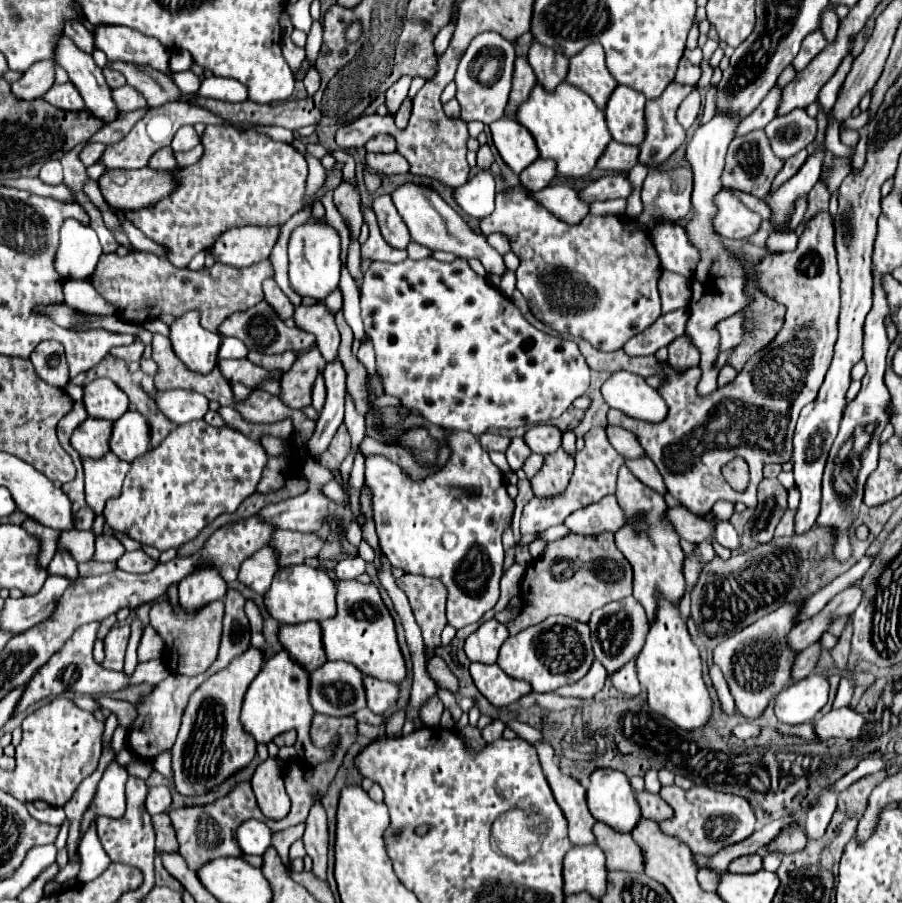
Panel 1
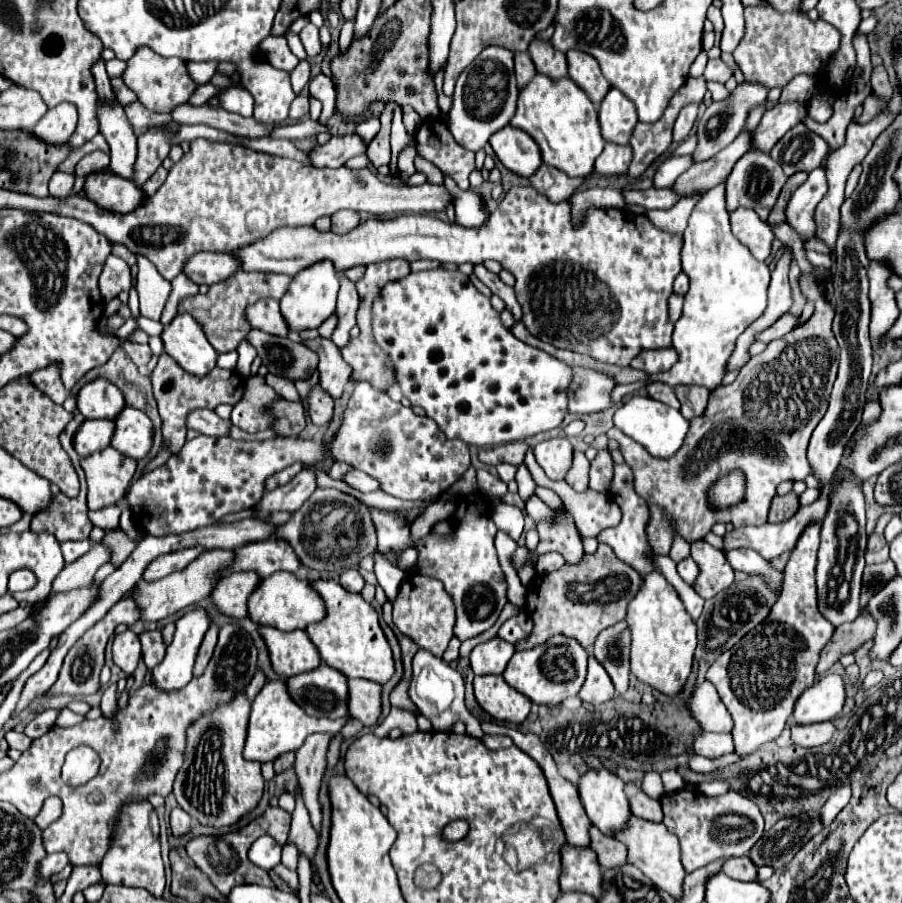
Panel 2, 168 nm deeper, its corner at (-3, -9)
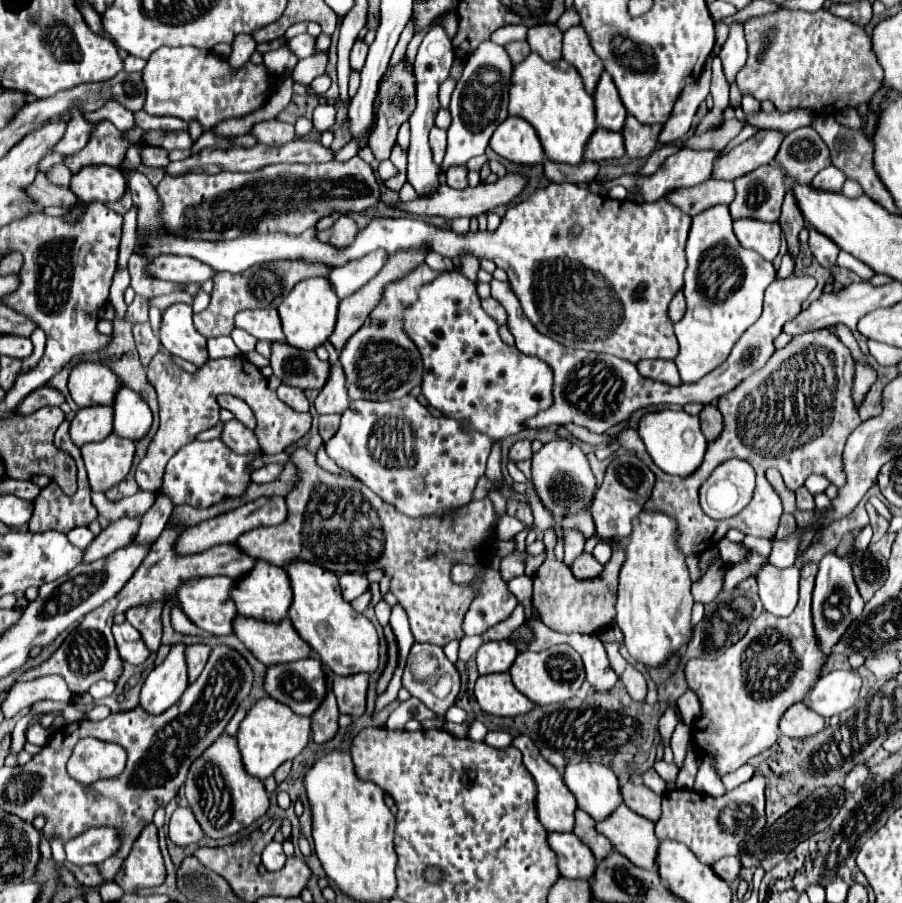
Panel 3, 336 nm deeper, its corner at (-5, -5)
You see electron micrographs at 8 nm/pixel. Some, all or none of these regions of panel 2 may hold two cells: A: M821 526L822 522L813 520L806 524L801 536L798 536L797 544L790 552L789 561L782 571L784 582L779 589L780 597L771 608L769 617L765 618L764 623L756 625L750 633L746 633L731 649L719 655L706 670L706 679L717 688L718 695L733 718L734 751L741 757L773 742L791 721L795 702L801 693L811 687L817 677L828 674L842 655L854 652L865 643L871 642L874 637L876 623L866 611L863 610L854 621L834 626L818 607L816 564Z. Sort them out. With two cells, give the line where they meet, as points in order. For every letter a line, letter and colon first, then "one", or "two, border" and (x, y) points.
A: two, border (836, 626), (817, 655), (814, 669), (817, 676)

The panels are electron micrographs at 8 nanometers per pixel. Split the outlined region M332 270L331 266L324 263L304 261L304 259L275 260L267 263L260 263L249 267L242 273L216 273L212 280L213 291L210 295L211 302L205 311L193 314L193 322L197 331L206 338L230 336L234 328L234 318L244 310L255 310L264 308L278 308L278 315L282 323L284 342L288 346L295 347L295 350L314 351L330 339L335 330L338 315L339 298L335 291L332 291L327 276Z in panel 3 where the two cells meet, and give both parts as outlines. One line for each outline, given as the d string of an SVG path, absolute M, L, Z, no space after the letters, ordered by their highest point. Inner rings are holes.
M304 259L275 260L249 267L242 273L216 273L212 280L213 291L211 302L205 311L193 314L193 322L197 331L206 338L230 336L234 328L234 318L244 310L279 308L279 304L291 292L297 283L304 279L325 277L332 270L324 263L304 261Z
M325 277L304 279L297 283L278 308L284 342L295 347L295 350L303 351L314 351L323 345L335 330L339 303L339 298Z

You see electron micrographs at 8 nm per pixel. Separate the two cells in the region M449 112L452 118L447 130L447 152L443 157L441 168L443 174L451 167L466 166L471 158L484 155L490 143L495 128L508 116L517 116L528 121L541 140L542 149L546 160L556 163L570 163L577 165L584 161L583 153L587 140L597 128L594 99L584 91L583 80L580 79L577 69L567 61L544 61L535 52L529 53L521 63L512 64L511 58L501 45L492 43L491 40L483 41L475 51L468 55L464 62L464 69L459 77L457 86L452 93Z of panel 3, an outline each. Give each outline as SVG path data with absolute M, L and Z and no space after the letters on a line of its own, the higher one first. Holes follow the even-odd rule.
M491 40L483 41L468 55L448 109L452 121L446 131L447 152L440 168L443 174L451 167L466 166L471 158L484 155L495 128L508 117L508 87L513 66L505 48Z
M535 52L514 64L508 87L508 116L528 121L541 140L546 160L577 165L584 161L587 140L597 128L594 99L584 91L577 69L567 61L544 61Z

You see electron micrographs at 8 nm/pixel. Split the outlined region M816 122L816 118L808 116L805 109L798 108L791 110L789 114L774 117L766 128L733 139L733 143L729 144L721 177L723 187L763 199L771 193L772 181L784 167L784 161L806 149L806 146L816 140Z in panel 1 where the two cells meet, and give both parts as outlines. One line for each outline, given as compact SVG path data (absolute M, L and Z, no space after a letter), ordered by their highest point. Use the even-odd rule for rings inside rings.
M798 108L774 117L763 130L774 154L786 161L816 140L816 122L816 118L808 116L805 109Z
M754 130L733 139L733 143L729 144L721 180L726 189L739 190L763 199L771 193L772 181L783 167L784 161L772 151L764 130Z

